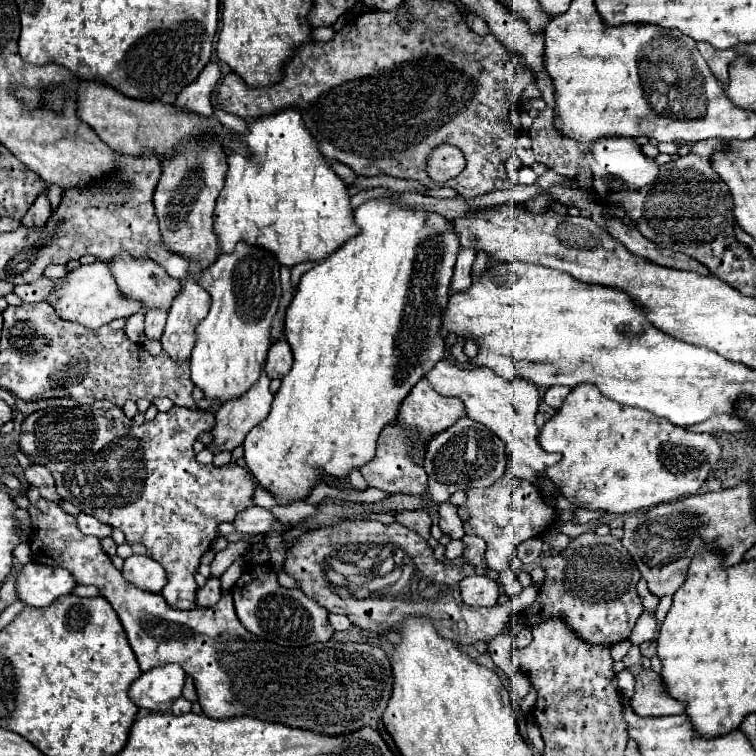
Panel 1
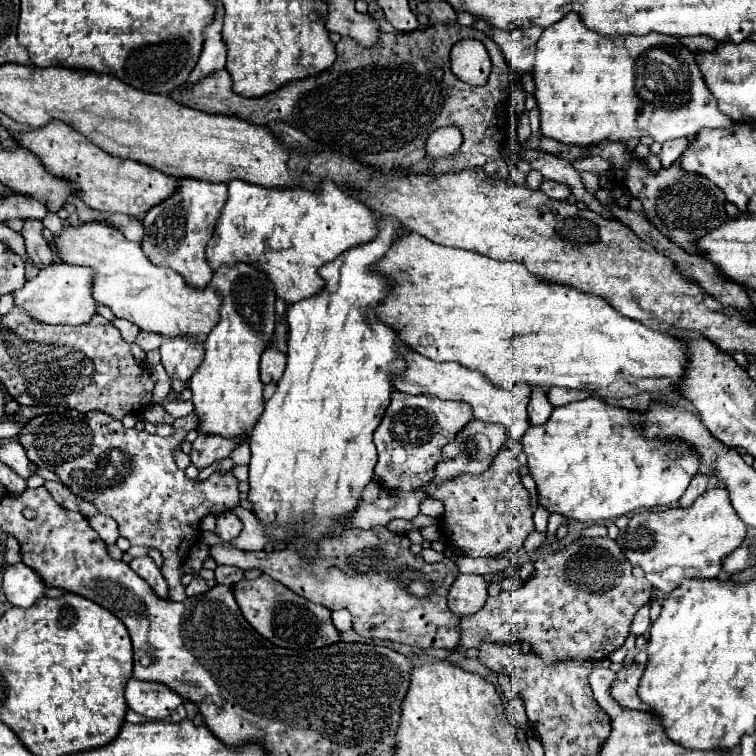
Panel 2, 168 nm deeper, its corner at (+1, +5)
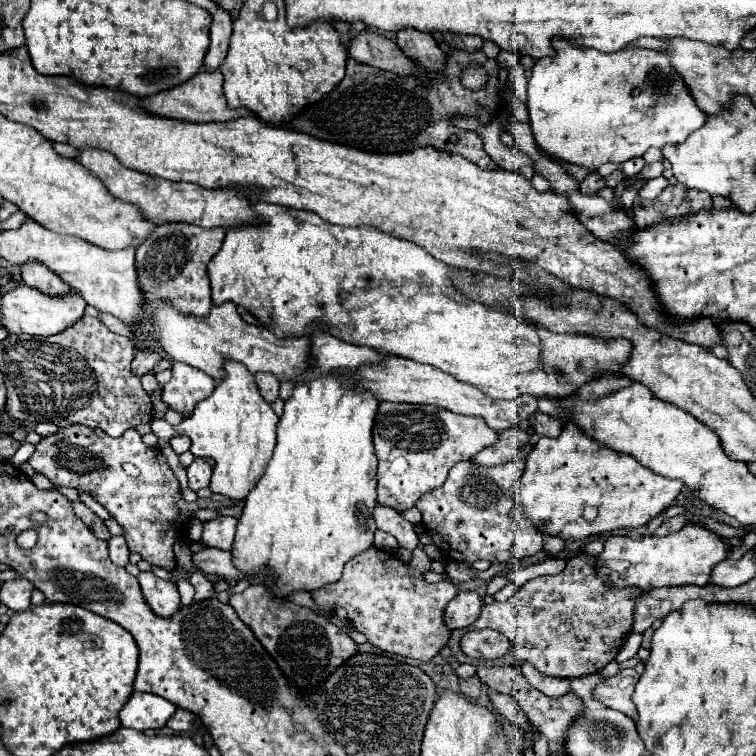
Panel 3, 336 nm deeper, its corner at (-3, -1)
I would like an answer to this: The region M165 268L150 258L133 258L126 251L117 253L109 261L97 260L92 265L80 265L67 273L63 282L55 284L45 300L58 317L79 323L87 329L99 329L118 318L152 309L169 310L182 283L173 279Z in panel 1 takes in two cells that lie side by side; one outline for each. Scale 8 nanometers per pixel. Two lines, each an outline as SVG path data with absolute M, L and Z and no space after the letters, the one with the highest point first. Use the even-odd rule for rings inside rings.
M126 251L117 253L114 258L105 261L109 264L111 275L114 277L118 290L124 298L139 301L142 304L142 311L145 313L152 309L169 310L175 296L182 290L182 283L173 279L164 270L165 268L152 261L150 258L133 258Z
M97 260L92 265L80 265L78 269L67 273L63 282L53 286L45 300L56 311L58 317L92 330L110 324L112 320L127 318L142 311L139 301L123 297L111 275L109 264L102 260Z

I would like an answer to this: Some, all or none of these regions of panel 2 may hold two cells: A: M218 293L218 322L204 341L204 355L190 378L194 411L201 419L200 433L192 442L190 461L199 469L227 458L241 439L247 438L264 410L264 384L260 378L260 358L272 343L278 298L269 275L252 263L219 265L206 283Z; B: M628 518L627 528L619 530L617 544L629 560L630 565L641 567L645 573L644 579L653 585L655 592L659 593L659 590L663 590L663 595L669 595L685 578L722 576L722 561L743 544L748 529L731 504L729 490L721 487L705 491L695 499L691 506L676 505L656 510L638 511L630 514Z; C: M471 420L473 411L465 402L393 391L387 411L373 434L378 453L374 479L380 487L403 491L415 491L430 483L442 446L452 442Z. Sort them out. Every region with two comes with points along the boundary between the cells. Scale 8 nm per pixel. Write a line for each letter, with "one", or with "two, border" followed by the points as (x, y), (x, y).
A: two, border (200, 433), (206, 432), (225, 437), (237, 436), (241, 438)
B: one
C: one

